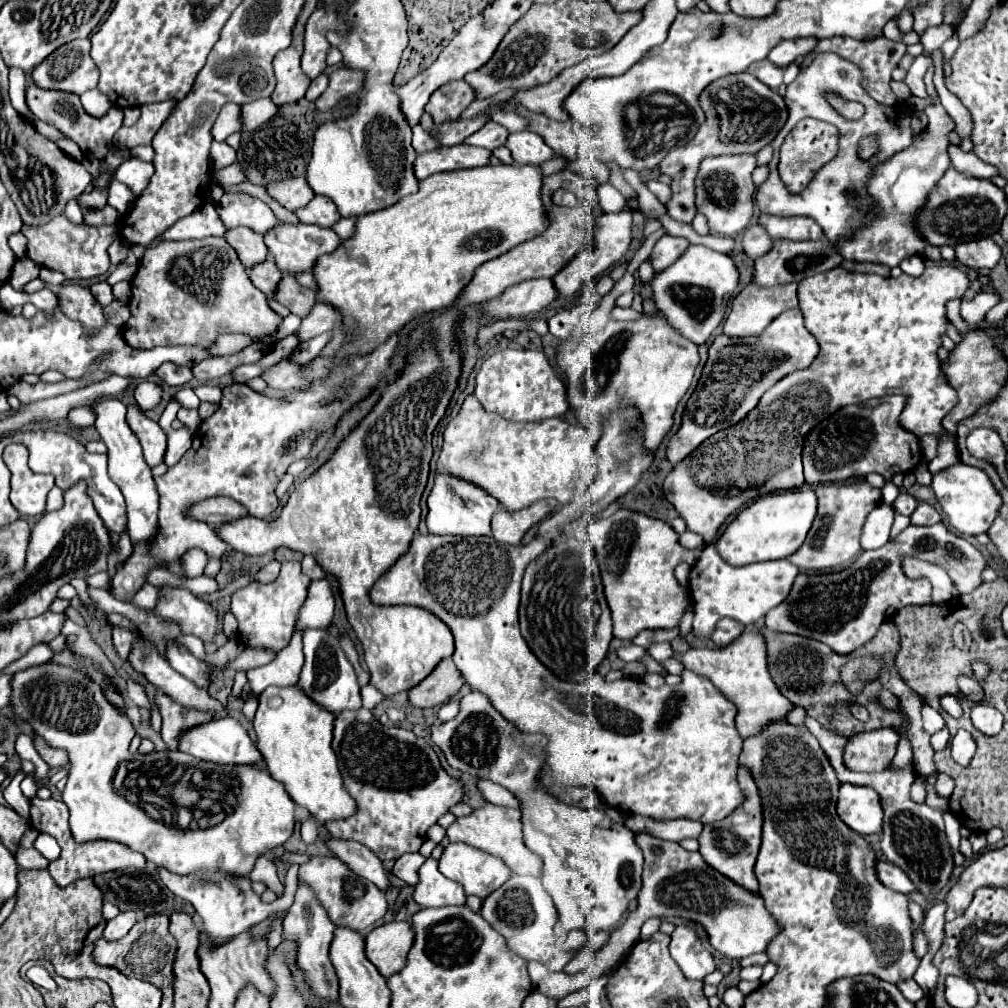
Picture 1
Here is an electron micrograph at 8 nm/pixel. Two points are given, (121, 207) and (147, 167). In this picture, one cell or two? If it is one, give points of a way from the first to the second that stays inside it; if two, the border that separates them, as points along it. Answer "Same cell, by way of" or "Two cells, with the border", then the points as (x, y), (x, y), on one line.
Two cells, with the border (114, 179), (129, 186), (129, 188), (133, 191), (133, 194), (137, 195), (138, 197)

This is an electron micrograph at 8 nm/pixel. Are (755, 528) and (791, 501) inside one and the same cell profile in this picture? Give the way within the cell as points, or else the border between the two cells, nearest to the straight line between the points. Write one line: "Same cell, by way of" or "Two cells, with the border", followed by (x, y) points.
Same cell, by way of (765, 528)

